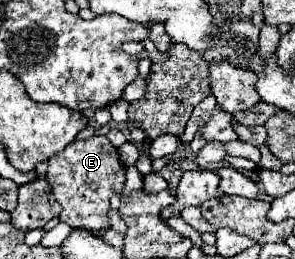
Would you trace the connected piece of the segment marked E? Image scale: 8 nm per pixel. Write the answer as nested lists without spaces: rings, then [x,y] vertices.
[[[90,137],[86,141],[72,141],[64,151],[48,159],[46,179],[52,187],[54,199],[60,203],[60,221],[70,227],[100,231],[110,227],[108,209],[110,197],[124,189],[124,165],[118,159],[118,151],[106,137]]]

